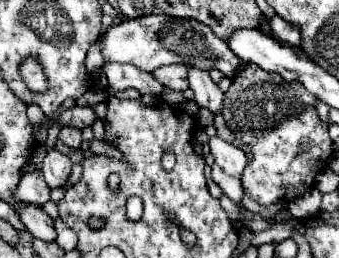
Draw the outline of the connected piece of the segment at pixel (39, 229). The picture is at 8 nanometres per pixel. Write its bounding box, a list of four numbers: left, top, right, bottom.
[19,205,57,241]

